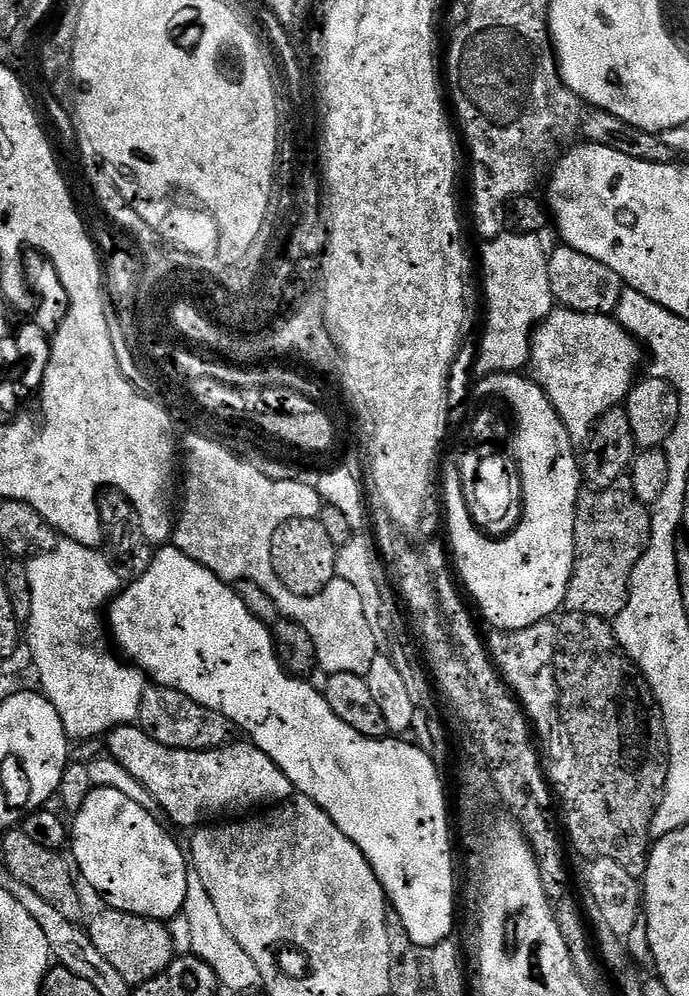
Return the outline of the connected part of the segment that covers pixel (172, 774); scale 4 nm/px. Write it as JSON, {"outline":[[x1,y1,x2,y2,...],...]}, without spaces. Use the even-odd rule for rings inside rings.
{"outline":[[140,726,117,728,114,736,120,739,120,744,113,746,111,755,127,768,131,777,137,776,146,784,180,824,240,818,269,806,279,806,294,792,291,778,280,769,281,761,256,742,229,742,223,748,203,750,172,748]]}

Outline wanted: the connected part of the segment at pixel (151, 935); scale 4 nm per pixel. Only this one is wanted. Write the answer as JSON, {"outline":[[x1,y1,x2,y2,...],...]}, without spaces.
{"outline":[[101,911,98,919,91,925,94,938,92,940,96,948,124,977,141,976,142,979,148,980,151,976,159,977,167,973,178,952,175,942,172,941,169,925,163,920,152,920,148,916,135,916,133,912,111,911]]}

